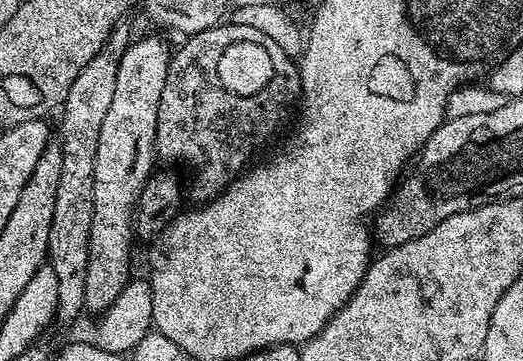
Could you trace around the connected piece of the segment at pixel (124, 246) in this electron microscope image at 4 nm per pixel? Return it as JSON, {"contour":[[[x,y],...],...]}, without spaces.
{"contour":[[[161,38],[130,41],[117,62],[115,96],[99,128],[99,148],[95,148],[95,212],[91,216],[91,244],[87,252],[87,288],[83,292],[85,310],[100,316],[131,280],[129,253],[135,243],[133,215],[144,184],[154,173],[157,153],[157,117],[163,84],[167,80],[171,46]]]}

